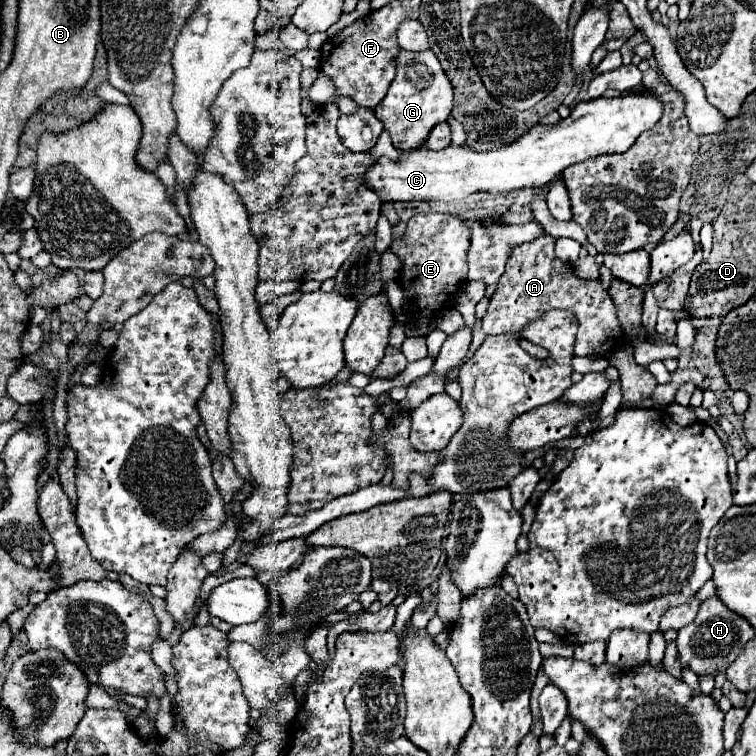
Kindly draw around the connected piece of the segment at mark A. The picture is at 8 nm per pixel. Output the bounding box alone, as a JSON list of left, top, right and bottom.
[482,237,624,357]

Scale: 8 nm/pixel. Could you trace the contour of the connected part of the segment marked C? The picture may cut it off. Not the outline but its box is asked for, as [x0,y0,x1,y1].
[366,93,662,201]

